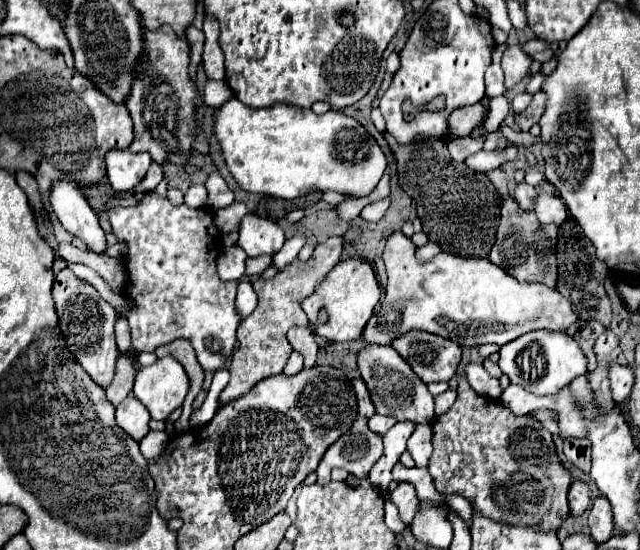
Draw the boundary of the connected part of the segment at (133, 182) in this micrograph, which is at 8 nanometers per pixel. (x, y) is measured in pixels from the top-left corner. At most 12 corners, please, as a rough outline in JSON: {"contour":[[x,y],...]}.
{"contour":[[110,151],[108,181],[116,193],[146,177],[148,153]]}

